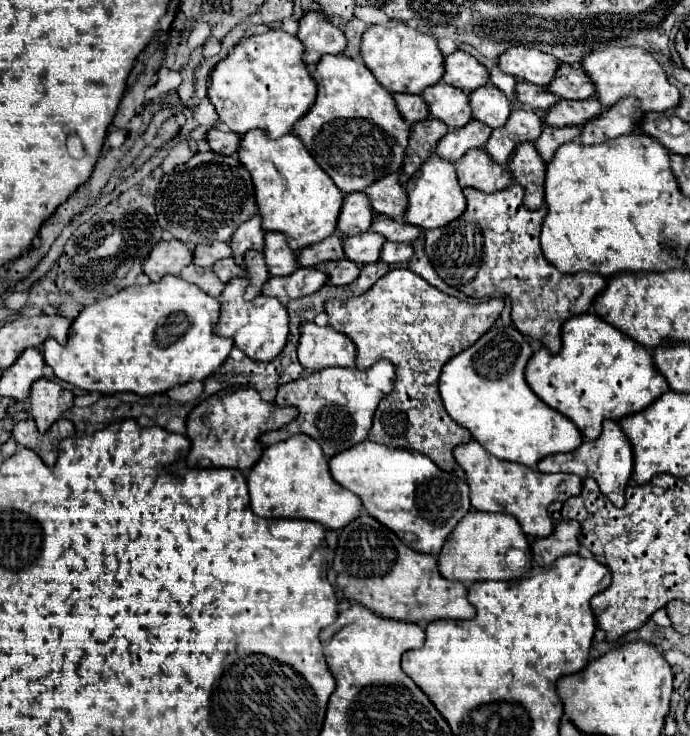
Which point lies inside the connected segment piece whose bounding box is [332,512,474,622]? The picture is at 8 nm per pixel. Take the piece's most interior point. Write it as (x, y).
(374, 568)

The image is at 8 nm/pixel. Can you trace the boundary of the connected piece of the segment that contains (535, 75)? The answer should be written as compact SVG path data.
M524 46L508 48L498 58L500 70L538 86L548 86L554 80L558 66L560 62L554 56L548 56L540 50L528 50Z

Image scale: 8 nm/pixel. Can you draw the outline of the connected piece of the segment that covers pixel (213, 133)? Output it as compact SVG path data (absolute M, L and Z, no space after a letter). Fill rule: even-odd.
M212 128L208 134L206 134L206 140L210 144L210 148L218 154L234 154L238 152L240 148L240 136L234 134L234 132L222 132L218 128Z

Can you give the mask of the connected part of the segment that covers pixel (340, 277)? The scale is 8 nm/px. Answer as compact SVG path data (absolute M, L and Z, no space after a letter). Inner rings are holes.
M348 258L336 260L336 262L324 262L318 268L328 272L328 278L330 278L330 282L334 286L352 284L352 280L356 280L356 276L360 276L360 268L352 260L348 260Z

